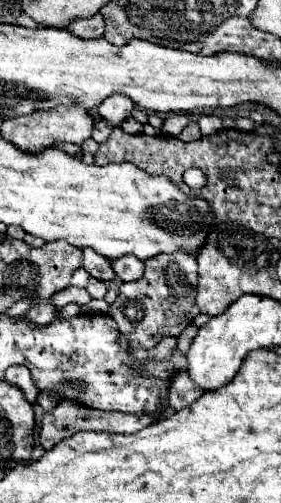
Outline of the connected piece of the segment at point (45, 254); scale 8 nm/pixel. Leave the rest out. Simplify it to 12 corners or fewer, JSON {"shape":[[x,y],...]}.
{"shape":[[65,242],[38,248],[41,281],[25,315],[35,324],[55,316],[49,296],[81,268],[81,250]]}

